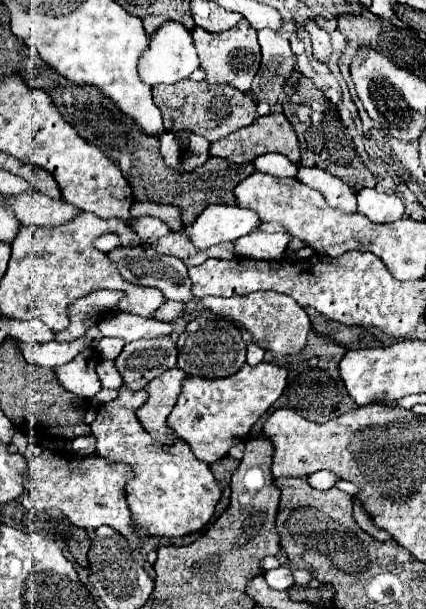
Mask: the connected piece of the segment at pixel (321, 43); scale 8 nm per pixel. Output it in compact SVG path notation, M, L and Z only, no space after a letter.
M306 19L304 27L306 27L308 35L310 35L312 49L314 49L314 57L316 57L318 61L326 63L328 57L330 57L330 53L332 53L332 47L330 47L330 35L328 35L324 29L320 29L312 19Z

